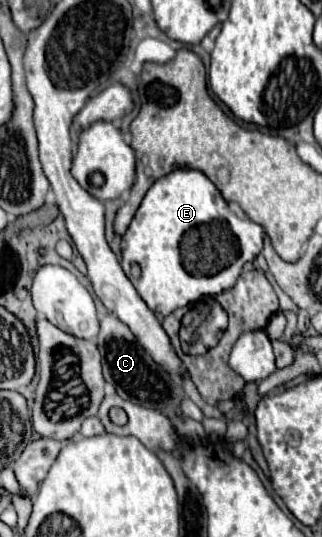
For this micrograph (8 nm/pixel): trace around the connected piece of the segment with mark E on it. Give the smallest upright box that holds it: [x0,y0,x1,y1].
[122,168,262,316]

